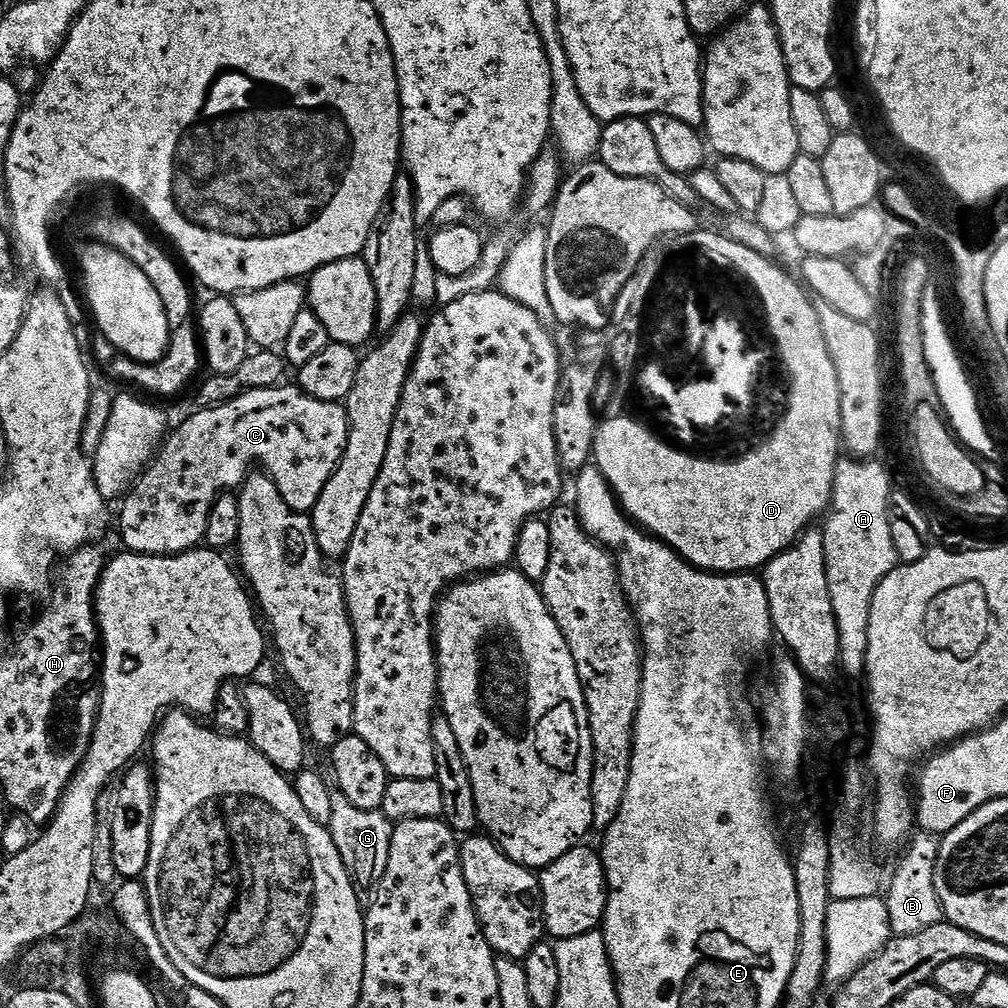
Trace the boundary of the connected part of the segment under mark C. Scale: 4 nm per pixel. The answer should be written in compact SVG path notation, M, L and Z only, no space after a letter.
M299 386L284 387L251 389L224 404L201 407L165 439L152 463L141 472L140 479L119 505L120 536L127 551L145 554L193 551L203 541L208 515L218 493L224 489L239 489L253 467L252 460L260 460L259 467L271 476L282 498L295 512L311 513L322 490L326 490L326 482L330 482L344 457L348 441L348 410L335 400L314 398Z

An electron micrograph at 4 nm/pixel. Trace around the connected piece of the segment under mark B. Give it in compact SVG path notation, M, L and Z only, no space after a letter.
M920 832L911 841L908 855L899 864L886 892L893 935L913 936L943 921L940 900L935 885L936 860L940 853L941 837L933 832Z

